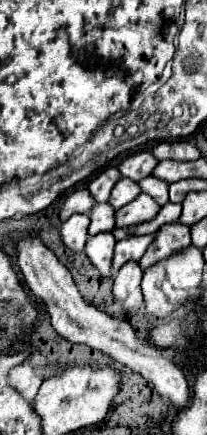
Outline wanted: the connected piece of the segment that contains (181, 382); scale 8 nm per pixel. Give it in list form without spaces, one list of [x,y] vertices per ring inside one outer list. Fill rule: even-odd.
[[[38,238],[20,240],[16,248],[18,248],[18,266],[24,274],[24,282],[28,284],[32,294],[46,304],[48,314],[52,318],[52,326],[60,336],[64,336],[70,342],[86,344],[94,350],[100,350],[100,352],[108,354],[112,360],[140,372],[148,382],[154,384],[156,392],[162,398],[168,398],[176,408],[188,406],[190,386],[188,386],[188,380],[186,380],[184,372],[172,360],[164,358],[158,348],[138,340],[136,332],[132,330],[132,326],[126,320],[112,318],[112,316],[104,314],[102,310],[98,310],[96,306],[92,306],[90,302],[86,302],[80,296],[70,272],[66,270],[66,266],[62,266],[58,262],[54,252],[48,250],[42,244],[42,240],[38,240]]]

